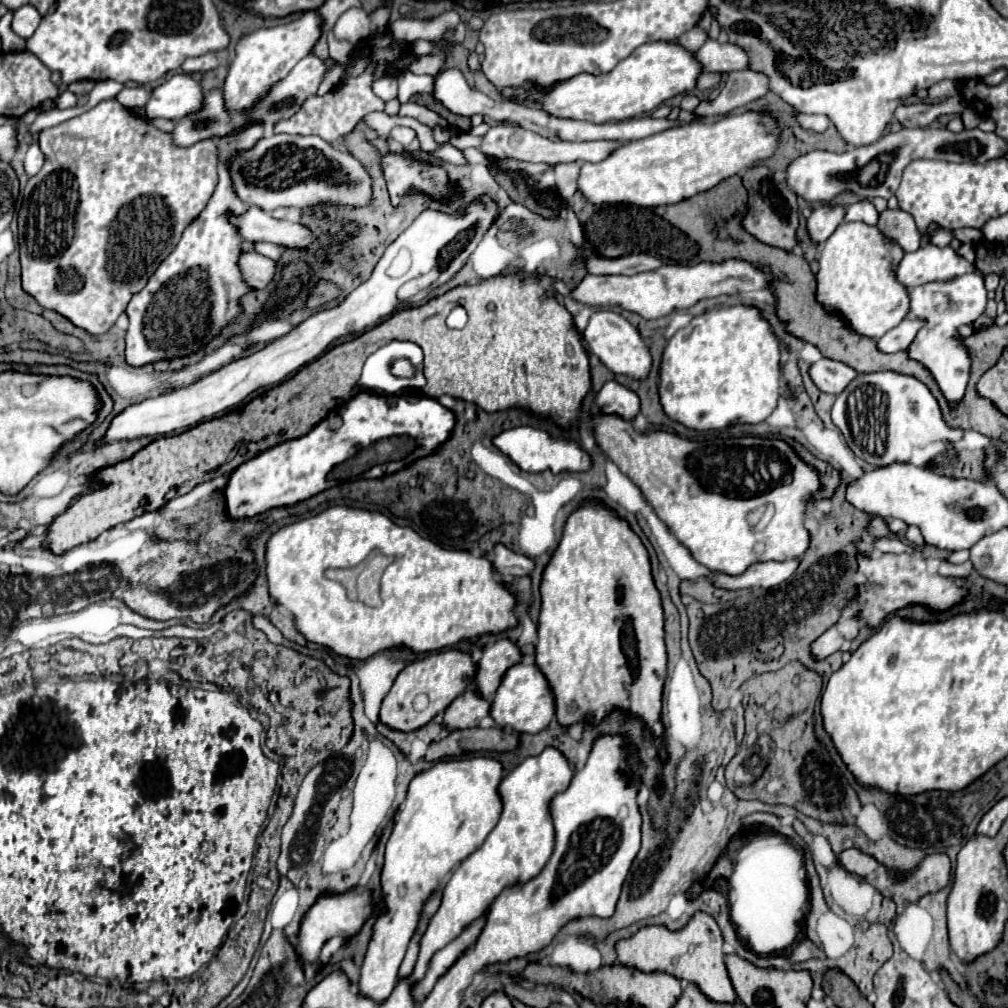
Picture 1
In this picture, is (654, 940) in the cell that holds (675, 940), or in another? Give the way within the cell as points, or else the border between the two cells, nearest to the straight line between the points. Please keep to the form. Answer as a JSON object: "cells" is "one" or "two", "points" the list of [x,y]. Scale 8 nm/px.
{"cells":"one","points":[[664,940]]}

